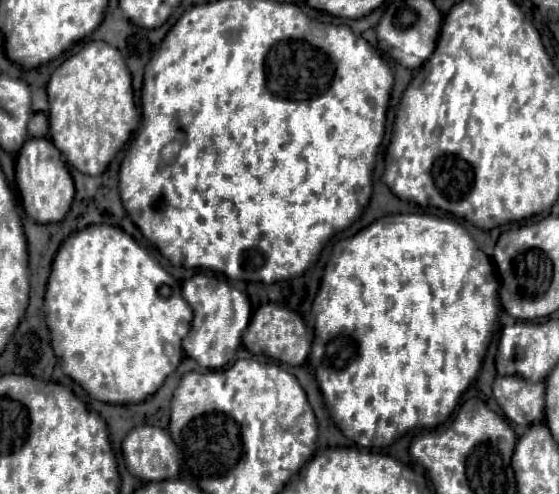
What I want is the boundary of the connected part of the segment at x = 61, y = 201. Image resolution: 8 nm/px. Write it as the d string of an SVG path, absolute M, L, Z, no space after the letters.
M30 138L22 146L16 161L16 184L22 196L24 210L30 218L40 224L60 222L72 204L74 198L74 182L60 158L58 148L46 138Z

